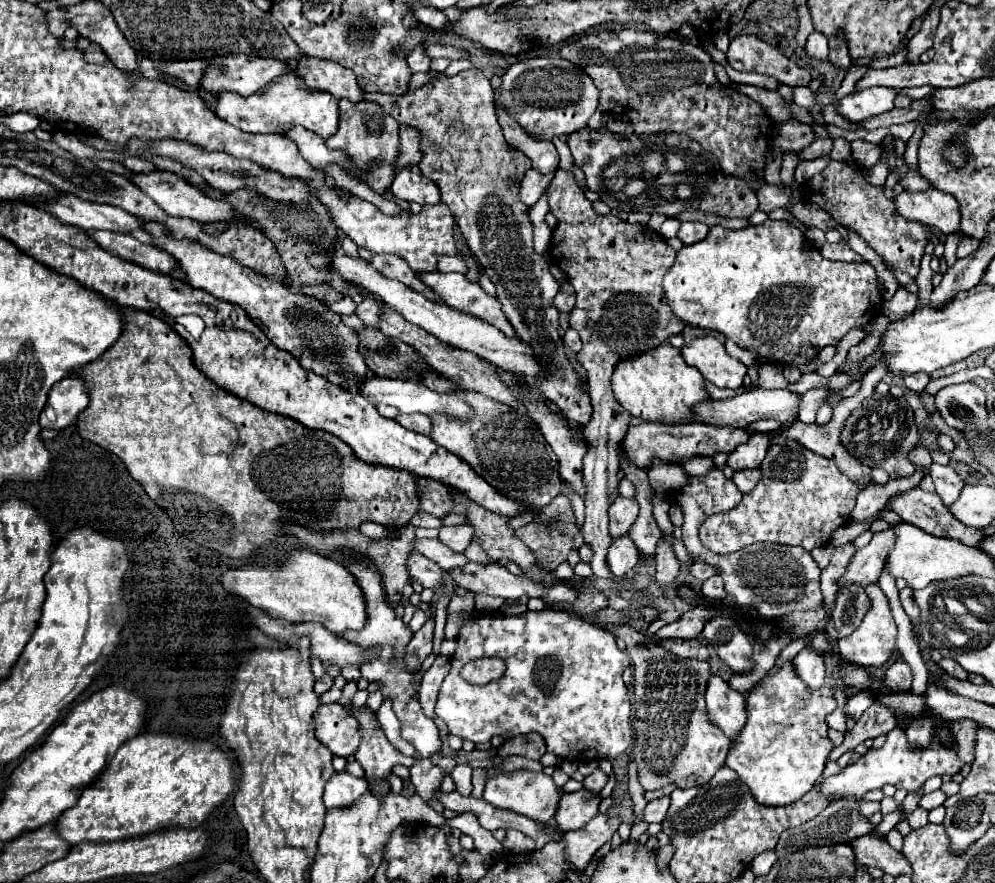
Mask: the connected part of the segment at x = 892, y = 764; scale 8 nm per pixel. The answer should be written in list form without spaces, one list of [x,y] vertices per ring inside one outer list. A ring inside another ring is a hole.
[[[962,719],[962,721],[946,723],[946,727],[952,735],[950,745],[944,745],[938,737],[934,737],[926,749],[912,747],[906,739],[906,729],[904,727],[894,727],[888,733],[888,739],[880,749],[868,749],[868,753],[864,757],[850,763],[840,775],[834,775],[834,777],[826,779],[822,783],[820,793],[828,799],[840,799],[840,797],[862,799],[864,793],[868,793],[872,789],[880,789],[886,783],[894,785],[896,789],[918,791],[922,787],[922,783],[932,775],[940,775],[940,777],[950,775],[952,777],[952,775],[960,773],[964,765],[972,765],[972,761],[974,761],[978,723],[970,721],[970,719]]]

